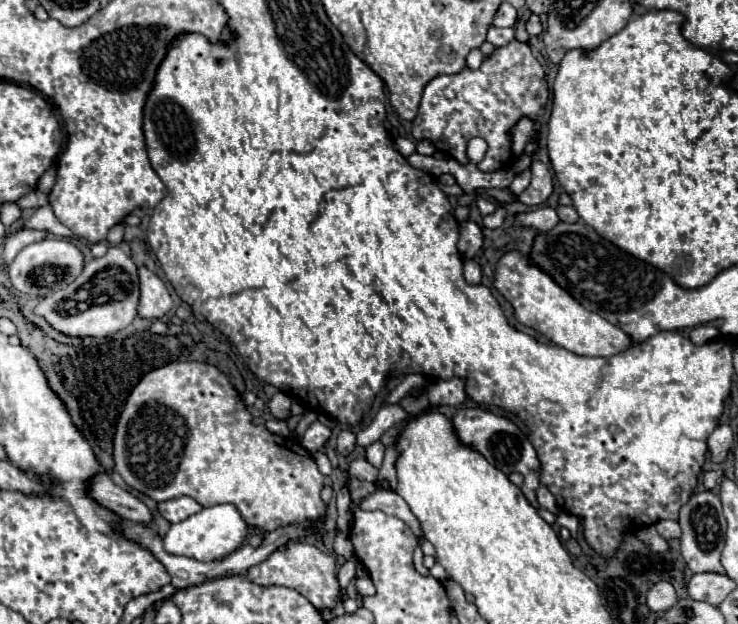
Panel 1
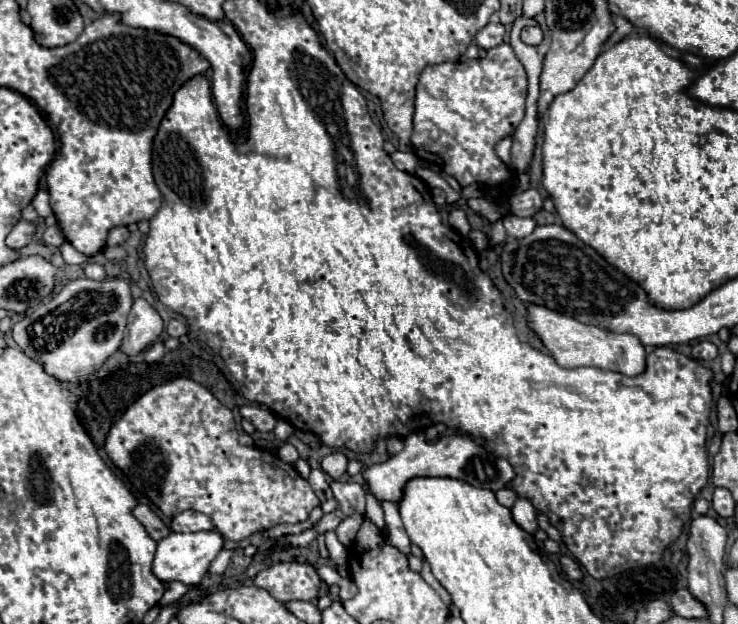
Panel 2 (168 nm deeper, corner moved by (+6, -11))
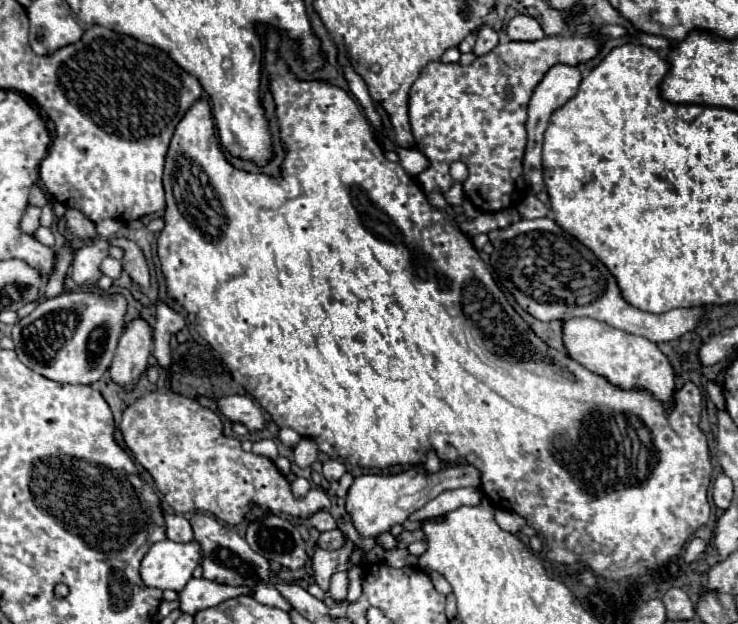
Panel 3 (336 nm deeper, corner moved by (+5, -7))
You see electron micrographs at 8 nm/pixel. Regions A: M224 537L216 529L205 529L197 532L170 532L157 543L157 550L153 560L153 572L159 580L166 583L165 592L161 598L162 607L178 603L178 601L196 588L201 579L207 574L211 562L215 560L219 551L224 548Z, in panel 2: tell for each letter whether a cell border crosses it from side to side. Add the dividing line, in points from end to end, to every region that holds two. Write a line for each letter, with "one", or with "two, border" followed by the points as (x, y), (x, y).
A: two, border (166, 583), (171, 579), (177, 579), (196, 586)

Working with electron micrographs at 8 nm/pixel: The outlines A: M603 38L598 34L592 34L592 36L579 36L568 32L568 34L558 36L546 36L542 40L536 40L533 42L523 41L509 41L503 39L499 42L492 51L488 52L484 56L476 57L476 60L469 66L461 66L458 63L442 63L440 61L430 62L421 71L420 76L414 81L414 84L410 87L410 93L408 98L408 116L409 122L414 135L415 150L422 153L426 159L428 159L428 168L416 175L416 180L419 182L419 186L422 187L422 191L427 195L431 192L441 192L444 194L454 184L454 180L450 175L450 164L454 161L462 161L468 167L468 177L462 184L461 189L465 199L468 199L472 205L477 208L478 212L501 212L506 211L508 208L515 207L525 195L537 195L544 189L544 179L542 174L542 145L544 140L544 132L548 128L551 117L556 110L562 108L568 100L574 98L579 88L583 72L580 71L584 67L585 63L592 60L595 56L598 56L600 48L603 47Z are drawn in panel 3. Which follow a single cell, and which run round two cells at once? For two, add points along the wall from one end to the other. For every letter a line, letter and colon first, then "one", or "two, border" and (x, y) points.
A: two, border (579, 67), (559, 61), (543, 76), (527, 101), (522, 175), (528, 193)

